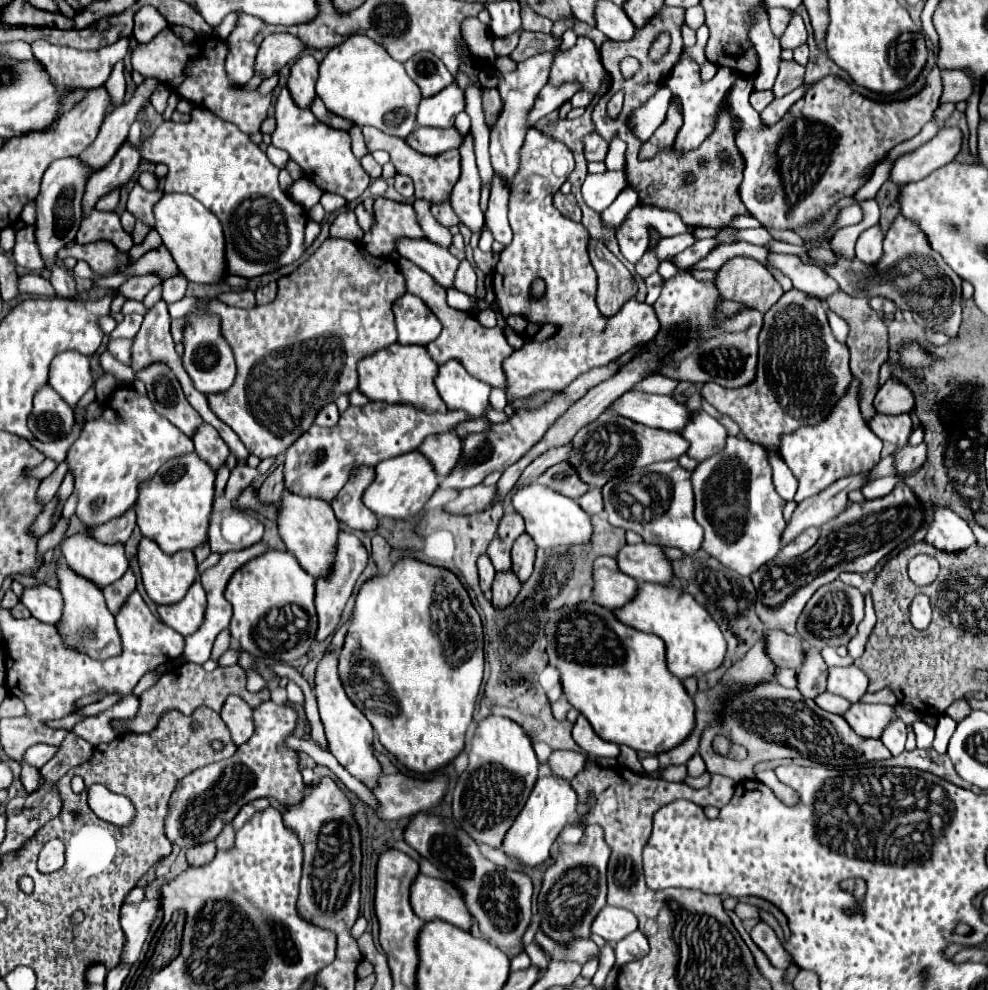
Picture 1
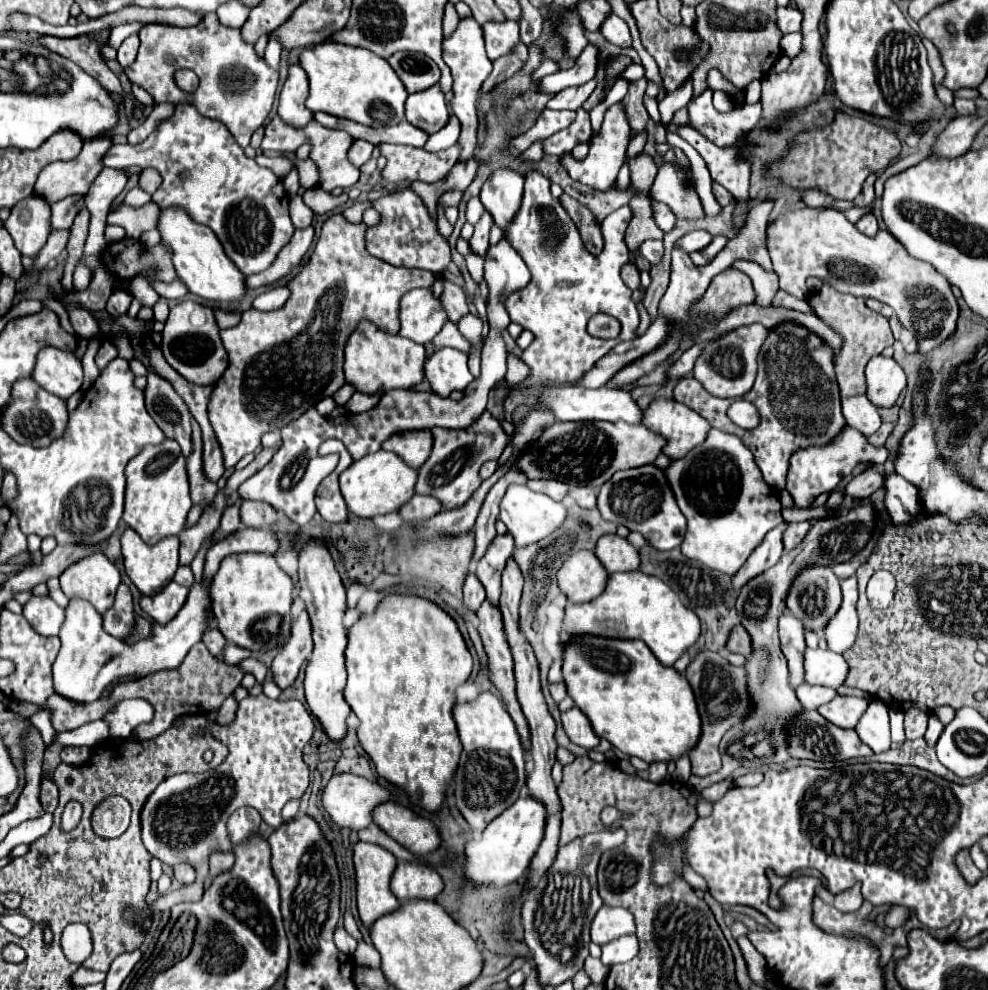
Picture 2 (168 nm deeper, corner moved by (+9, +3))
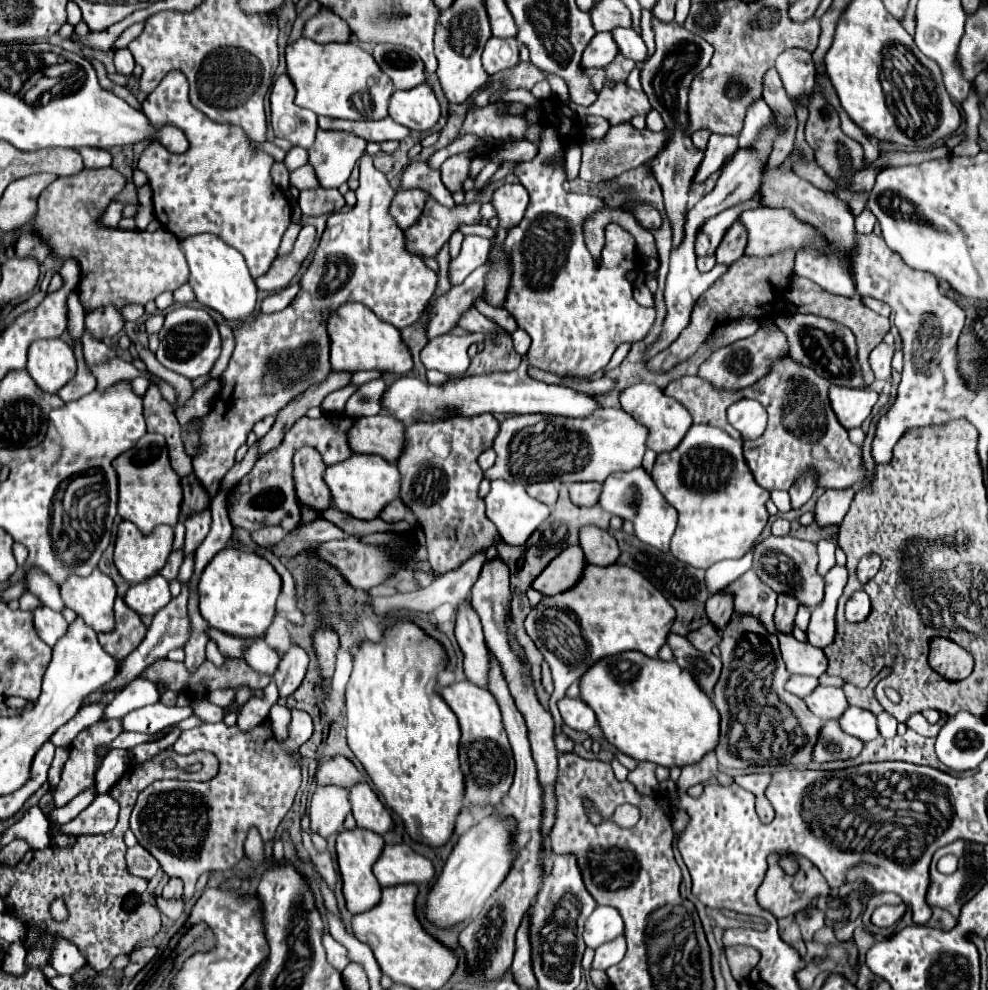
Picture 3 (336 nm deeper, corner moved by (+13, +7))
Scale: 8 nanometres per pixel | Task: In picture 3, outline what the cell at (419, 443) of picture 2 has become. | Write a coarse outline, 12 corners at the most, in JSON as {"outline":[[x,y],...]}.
{"outline":[[360,417],[350,429],[354,453],[396,463],[406,427],[394,417]]}

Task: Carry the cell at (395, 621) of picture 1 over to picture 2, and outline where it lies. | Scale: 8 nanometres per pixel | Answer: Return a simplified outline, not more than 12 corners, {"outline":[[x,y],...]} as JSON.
{"outline":[[388,595],[346,647],[378,777],[442,809],[472,655],[438,605]]}

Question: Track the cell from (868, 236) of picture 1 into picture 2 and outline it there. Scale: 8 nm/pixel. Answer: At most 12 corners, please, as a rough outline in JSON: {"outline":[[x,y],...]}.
{"outline":[[864,215],[856,229],[864,235],[876,235],[876,217]]}

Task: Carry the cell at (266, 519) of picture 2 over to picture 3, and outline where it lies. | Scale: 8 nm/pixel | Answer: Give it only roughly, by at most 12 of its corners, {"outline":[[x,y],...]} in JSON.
{"outline":[[260,527],[250,537],[256,545],[282,541],[282,527]]}

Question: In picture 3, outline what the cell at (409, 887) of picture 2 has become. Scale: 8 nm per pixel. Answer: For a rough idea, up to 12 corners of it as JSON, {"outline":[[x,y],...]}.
{"outline":[[408,845],[374,863],[382,887],[428,883],[434,865]]}

